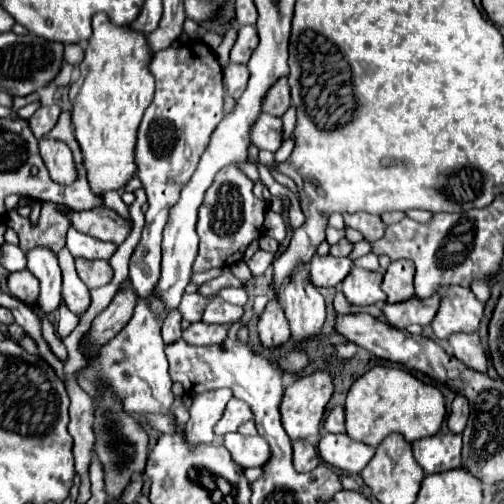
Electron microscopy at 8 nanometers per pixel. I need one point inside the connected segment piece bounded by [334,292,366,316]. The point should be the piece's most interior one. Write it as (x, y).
(341, 305)

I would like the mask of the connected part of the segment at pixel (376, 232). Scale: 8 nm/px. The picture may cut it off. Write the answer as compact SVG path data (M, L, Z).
M366 212L344 213L344 222L346 227L354 228L361 232L369 242L382 238L386 230L386 225L382 222L380 216Z

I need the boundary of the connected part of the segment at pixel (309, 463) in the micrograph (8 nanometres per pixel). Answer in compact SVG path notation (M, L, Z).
M296 440L292 446L294 446L294 468L298 472L312 472L320 464L318 452L308 440Z

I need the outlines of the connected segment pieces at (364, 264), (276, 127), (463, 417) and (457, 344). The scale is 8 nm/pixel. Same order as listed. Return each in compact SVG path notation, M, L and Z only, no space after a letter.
M372 252L366 254L366 256L362 256L362 258L358 258L358 260L354 260L352 264L354 264L354 266L360 266L360 268L366 268L366 270L380 270L380 266L378 266L378 256L374 256Z
M262 112L258 116L258 120L254 122L252 130L250 130L250 138L252 138L256 148L276 152L280 148L280 144L282 144L282 138L280 138L282 134L280 132L282 132L280 118Z
M456 398L452 402L452 412L448 416L448 428L454 434L462 434L464 428L466 428L468 416L470 416L470 404L468 404L468 400L466 398Z
M454 332L454 336L448 336L448 344L452 348L452 354L464 362L472 370L486 372L488 368L488 356L486 350L478 338L478 332Z

